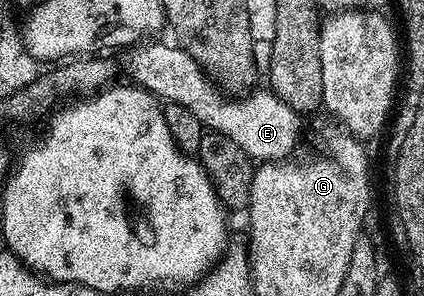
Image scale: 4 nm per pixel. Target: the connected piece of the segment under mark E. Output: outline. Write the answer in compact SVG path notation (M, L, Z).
M151 41L139 45L130 52L127 59L127 75L132 84L144 87L156 99L166 103L176 103L193 113L208 132L224 134L236 145L241 145L252 160L278 162L286 160L295 147L299 135L300 116L285 101L281 101L270 89L255 91L244 99L226 99L193 57L189 57L182 47Z

